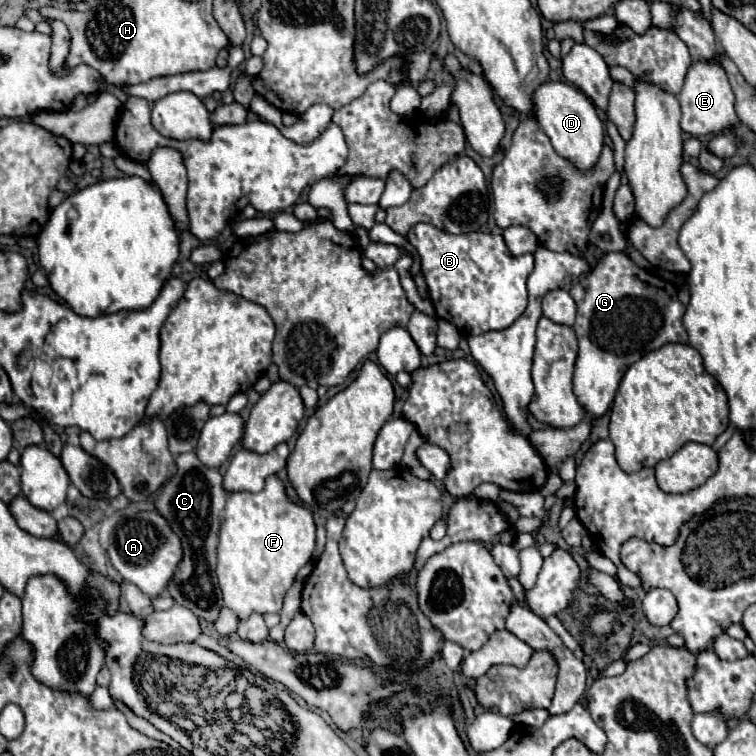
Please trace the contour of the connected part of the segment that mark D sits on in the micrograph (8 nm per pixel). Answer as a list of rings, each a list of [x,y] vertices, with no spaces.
[[[547,80],[533,92],[533,108],[539,126],[549,136],[555,152],[571,160],[577,168],[591,170],[603,148],[603,124],[589,98],[567,82]]]

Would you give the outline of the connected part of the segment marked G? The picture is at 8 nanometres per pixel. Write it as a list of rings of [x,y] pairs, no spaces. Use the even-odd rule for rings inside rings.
[[[609,252],[605,254],[589,274],[581,276],[569,290],[573,300],[577,302],[577,320],[575,320],[575,334],[579,340],[579,354],[575,362],[573,372],[573,392],[579,398],[579,402],[585,406],[587,414],[593,418],[603,416],[617,392],[617,386],[625,374],[625,368],[633,362],[637,362],[641,356],[645,356],[651,350],[661,348],[669,342],[687,342],[687,332],[683,328],[683,314],[685,306],[677,300],[673,292],[667,292],[655,276],[651,276],[647,270],[639,268],[631,262],[631,258],[623,252]]]

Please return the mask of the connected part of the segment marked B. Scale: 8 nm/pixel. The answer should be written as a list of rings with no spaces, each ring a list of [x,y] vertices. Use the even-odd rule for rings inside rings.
[[[417,224],[407,240],[421,256],[421,270],[435,314],[459,328],[465,336],[509,328],[527,308],[525,280],[533,270],[533,254],[513,256],[501,234],[449,234],[433,224]]]

